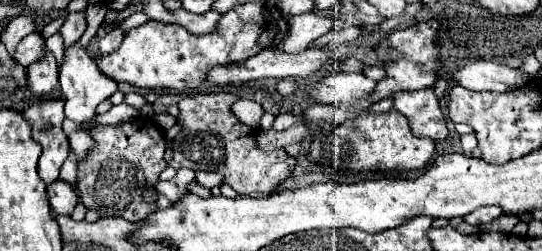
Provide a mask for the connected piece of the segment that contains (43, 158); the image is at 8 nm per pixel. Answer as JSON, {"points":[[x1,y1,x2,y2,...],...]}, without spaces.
{"points":[[50,99,50,103,34,103,34,107,26,107,24,115,28,117,28,121,32,125,32,137,42,145,42,155,38,159,38,173,50,185,58,179,60,167,70,153,70,141,62,131,62,121,66,119,64,99]]}

